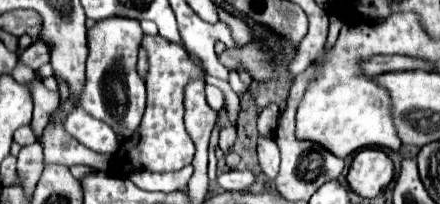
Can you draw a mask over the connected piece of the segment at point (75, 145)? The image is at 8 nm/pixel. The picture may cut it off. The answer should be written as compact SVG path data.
M68 96L62 102L60 110L46 124L46 128L40 136L40 144L42 144L42 152L44 152L44 166L46 164L64 164L64 166L82 164L82 166L90 166L96 170L110 170L112 168L112 156L86 148L84 144L74 140L64 130L64 118L70 114L70 110L74 106L76 106L74 98Z

